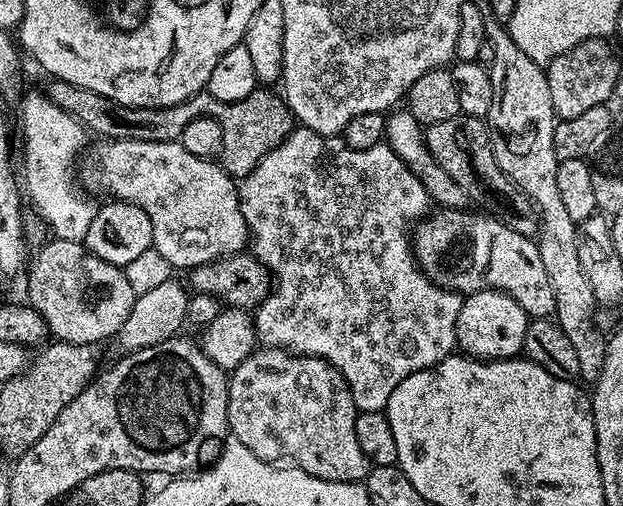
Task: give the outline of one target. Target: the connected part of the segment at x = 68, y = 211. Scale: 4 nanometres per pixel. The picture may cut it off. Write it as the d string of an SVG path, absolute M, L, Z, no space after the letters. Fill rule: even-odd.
M29 89L21 96L18 101L19 107L19 126L21 128L21 138L23 140L23 184L28 201L35 206L38 213L36 215L46 224L46 227L58 239L84 241L89 230L89 223L95 217L96 201L92 201L85 196L73 182L73 166L79 150L85 144L87 138L86 129L79 124L67 111L61 110L56 103L46 96L42 90Z

